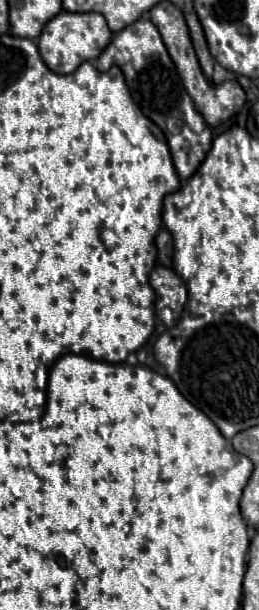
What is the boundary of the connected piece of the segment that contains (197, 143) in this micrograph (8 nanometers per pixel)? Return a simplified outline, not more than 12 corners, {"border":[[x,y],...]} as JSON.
{"border":[[151,20],[111,38],[133,100],[163,130],[183,180],[213,136]]}

